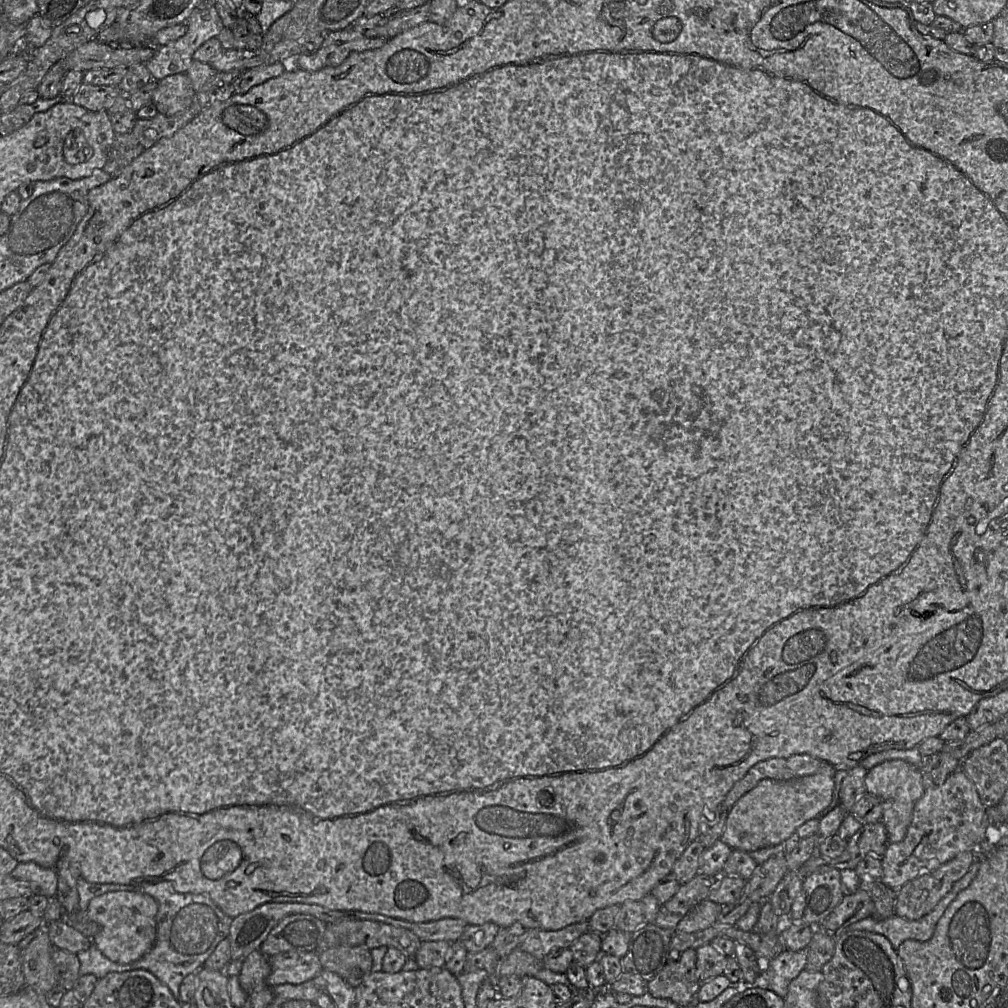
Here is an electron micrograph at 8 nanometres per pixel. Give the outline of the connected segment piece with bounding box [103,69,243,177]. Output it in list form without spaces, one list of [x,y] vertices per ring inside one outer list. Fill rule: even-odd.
[[[235,69],[226,72],[217,72],[203,86],[200,92],[197,92],[192,104],[184,111],[172,116],[166,116],[158,113],[153,118],[137,119],[132,130],[125,134],[117,134],[108,153],[108,158],[103,170],[109,173],[112,177],[120,173],[127,167],[135,158],[142,154],[147,149],[154,146],[160,139],[172,136],[180,128],[184,127],[188,122],[195,118],[205,107],[209,105],[209,94],[214,90],[232,84],[233,80],[239,77],[243,71]]]

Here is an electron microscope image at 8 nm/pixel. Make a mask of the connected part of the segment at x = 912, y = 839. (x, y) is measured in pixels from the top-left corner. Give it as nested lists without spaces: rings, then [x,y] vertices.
[[[960,767],[951,773],[944,783],[926,787],[924,794],[916,801],[904,838],[896,843],[889,843],[881,857],[882,876],[880,880],[889,888],[898,890],[921,873],[936,869],[959,853],[976,851],[987,841],[986,828],[986,807],[982,803],[974,783]]]

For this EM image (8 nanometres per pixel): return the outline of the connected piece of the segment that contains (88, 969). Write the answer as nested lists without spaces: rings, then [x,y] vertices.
[[[80,877],[77,882],[77,890],[79,911],[83,912],[87,910],[89,902],[94,897],[112,891],[144,892],[152,896],[158,903],[156,939],[150,951],[134,962],[119,964],[108,959],[94,944],[91,944],[87,950],[77,954],[80,962],[79,975],[92,974],[101,979],[109,972],[145,969],[165,984],[177,1000],[179,1000],[180,985],[183,979],[203,967],[206,959],[212,954],[218,943],[228,937],[233,920],[207,896],[180,892],[168,883],[149,885],[92,883]]]

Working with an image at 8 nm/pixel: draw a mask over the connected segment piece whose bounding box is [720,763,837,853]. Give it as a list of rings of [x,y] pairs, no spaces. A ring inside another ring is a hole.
[[[823,763],[812,775],[791,780],[762,779],[752,790],[738,799],[729,810],[720,840],[732,850],[742,850],[748,853],[784,842],[806,821],[821,817],[822,811],[832,800],[836,770],[837,768],[833,765]]]

